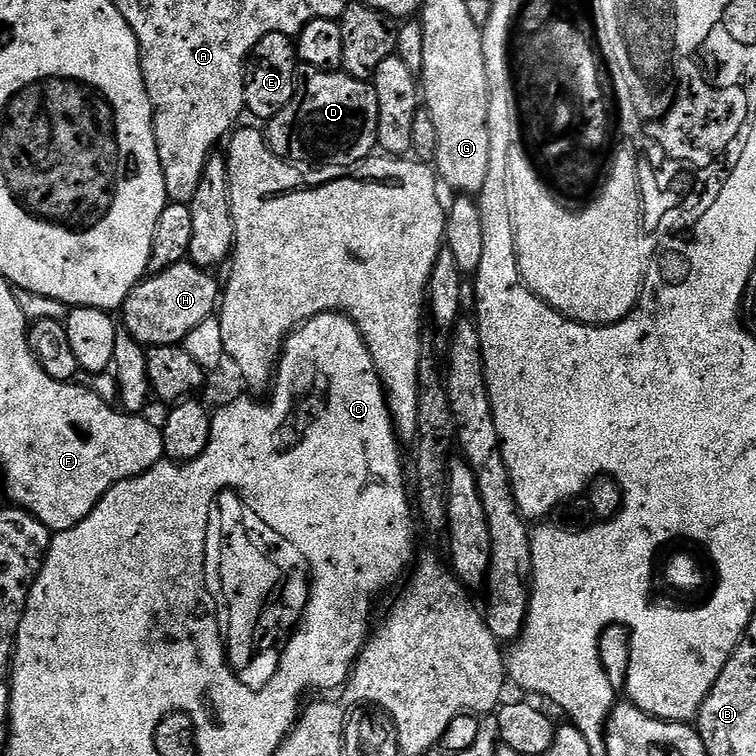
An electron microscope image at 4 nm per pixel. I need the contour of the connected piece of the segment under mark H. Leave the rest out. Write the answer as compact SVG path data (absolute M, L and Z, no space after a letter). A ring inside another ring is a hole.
M191 262L170 266L170 270L157 276L149 275L126 298L122 327L145 349L183 345L190 332L217 311L222 284L212 276L209 269L197 268Z

